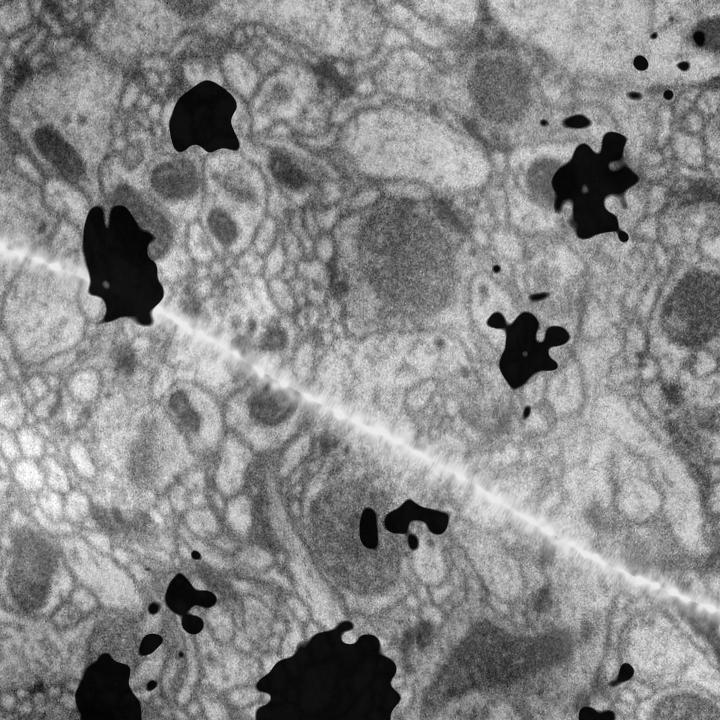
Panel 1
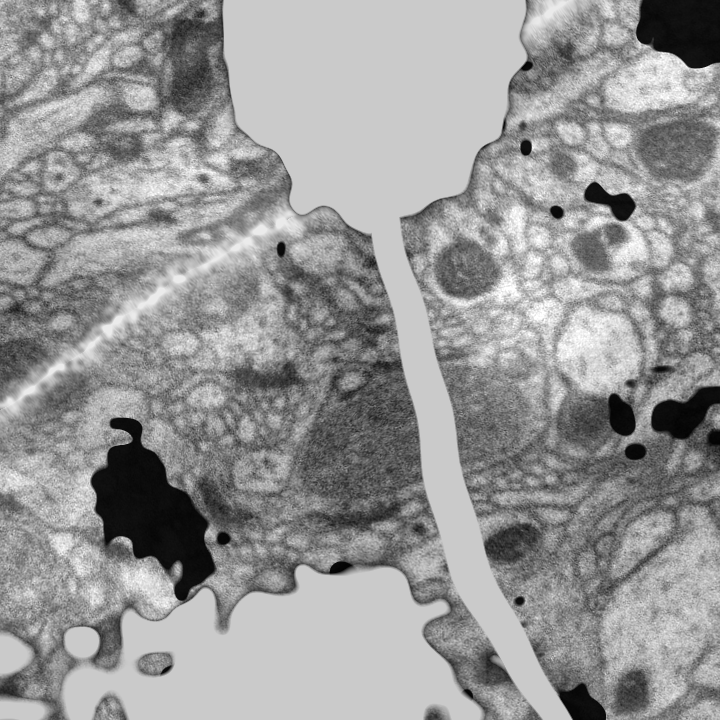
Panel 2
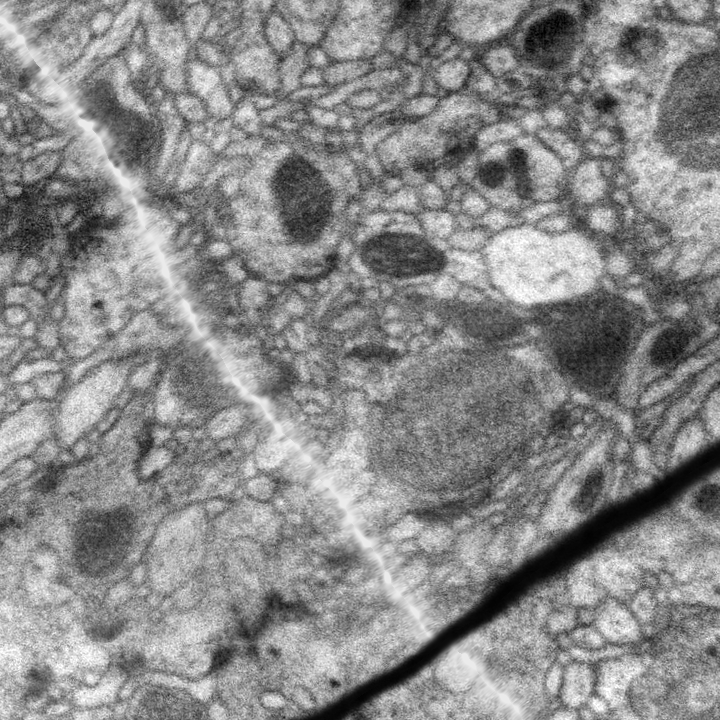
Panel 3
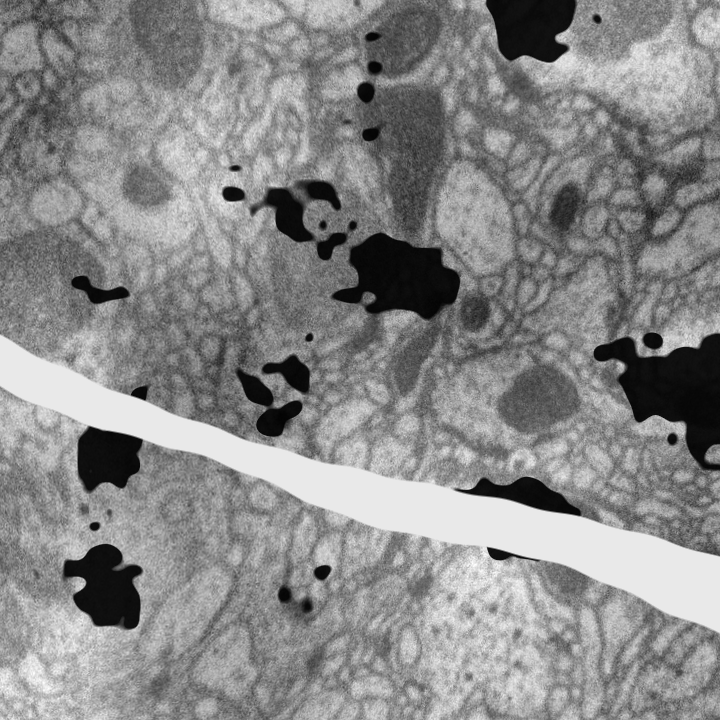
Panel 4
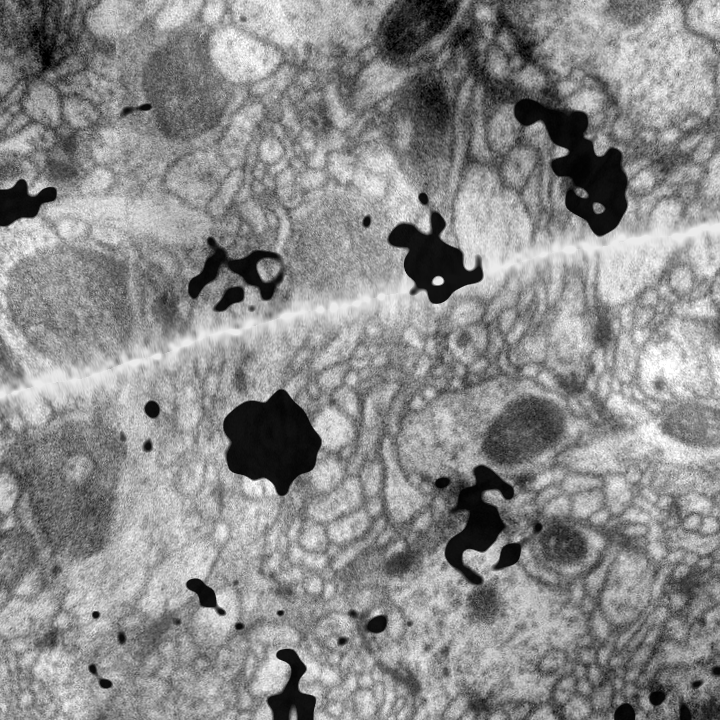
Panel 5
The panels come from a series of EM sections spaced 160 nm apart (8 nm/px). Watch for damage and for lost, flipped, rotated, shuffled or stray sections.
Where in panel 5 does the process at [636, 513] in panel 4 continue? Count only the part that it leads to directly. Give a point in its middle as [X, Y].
[677, 538]

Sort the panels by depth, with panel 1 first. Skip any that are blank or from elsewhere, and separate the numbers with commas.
1, 2, 3, 4, 5

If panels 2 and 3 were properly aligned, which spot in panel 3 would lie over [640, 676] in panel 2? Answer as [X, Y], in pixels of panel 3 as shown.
[713, 512]

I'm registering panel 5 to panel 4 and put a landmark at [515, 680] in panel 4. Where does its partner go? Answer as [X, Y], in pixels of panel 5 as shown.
[508, 669]

